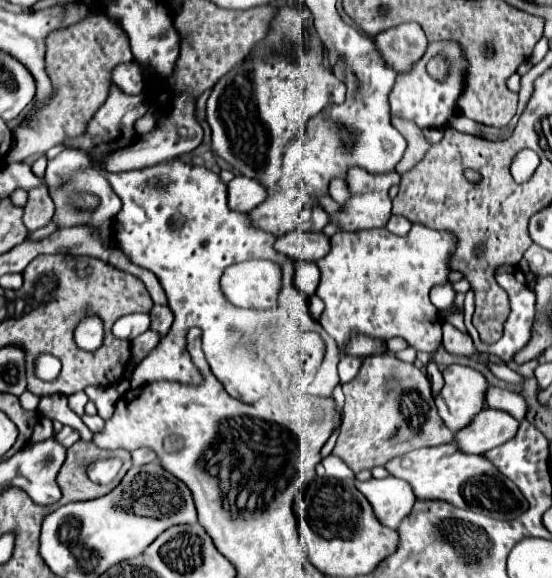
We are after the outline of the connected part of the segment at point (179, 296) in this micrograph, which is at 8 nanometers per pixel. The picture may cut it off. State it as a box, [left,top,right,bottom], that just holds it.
[107,161,317,403]

